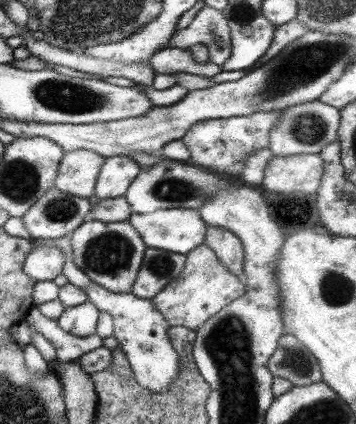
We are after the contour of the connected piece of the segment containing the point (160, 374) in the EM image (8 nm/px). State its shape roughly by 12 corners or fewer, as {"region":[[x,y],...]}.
{"region":[[70,235],[55,241],[61,274],[111,315],[112,336],[135,383],[151,390],[179,375],[167,325],[149,299],[113,293],[73,262]]}

